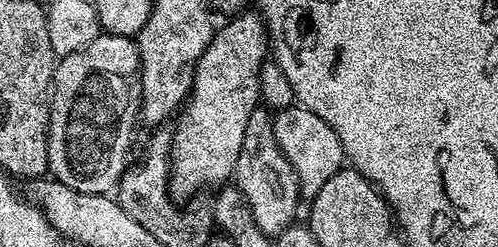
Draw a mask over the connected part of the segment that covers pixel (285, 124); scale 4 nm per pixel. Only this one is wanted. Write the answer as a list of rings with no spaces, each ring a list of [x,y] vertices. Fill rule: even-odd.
[[[303,107],[282,109],[279,113],[273,114],[273,119],[276,143],[280,151],[284,151],[288,163],[292,163],[298,176],[302,192],[301,200],[306,203],[314,201],[320,187],[324,187],[324,183],[332,179],[332,175],[336,175],[338,169],[343,168],[344,154],[340,139],[336,131],[332,131],[332,127],[328,127],[328,123],[320,119],[320,115]]]

